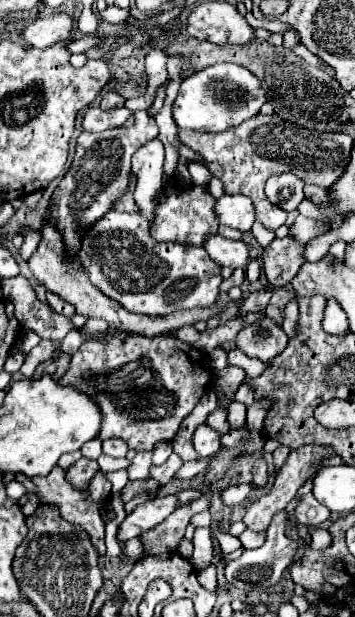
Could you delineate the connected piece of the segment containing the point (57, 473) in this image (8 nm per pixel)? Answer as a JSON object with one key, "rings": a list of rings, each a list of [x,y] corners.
{"rings":[[[55,466],[49,474],[45,476],[35,476],[31,478],[31,482],[37,486],[37,494],[41,498],[43,504],[57,504],[61,508],[61,516],[71,522],[71,524],[77,524],[81,526],[83,530],[89,532],[91,536],[91,542],[93,546],[97,548],[99,556],[105,556],[105,522],[101,520],[101,514],[99,514],[99,508],[97,504],[107,500],[111,496],[111,482],[105,480],[103,472],[97,472],[91,482],[89,482],[89,488],[85,492],[79,492],[77,488],[73,488],[71,484],[65,482],[65,470],[61,466]]]}

